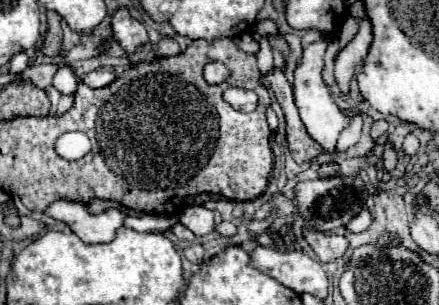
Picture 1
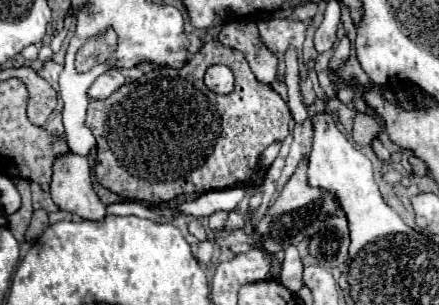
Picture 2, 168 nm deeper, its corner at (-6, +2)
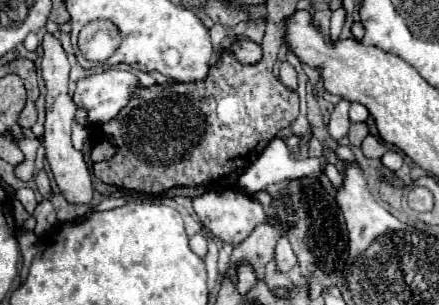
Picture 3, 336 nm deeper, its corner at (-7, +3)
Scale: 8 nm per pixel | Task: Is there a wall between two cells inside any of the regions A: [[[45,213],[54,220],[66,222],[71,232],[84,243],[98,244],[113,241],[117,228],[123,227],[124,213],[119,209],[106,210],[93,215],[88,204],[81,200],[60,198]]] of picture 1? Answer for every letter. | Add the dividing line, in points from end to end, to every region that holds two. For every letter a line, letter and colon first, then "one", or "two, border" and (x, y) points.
A: one

